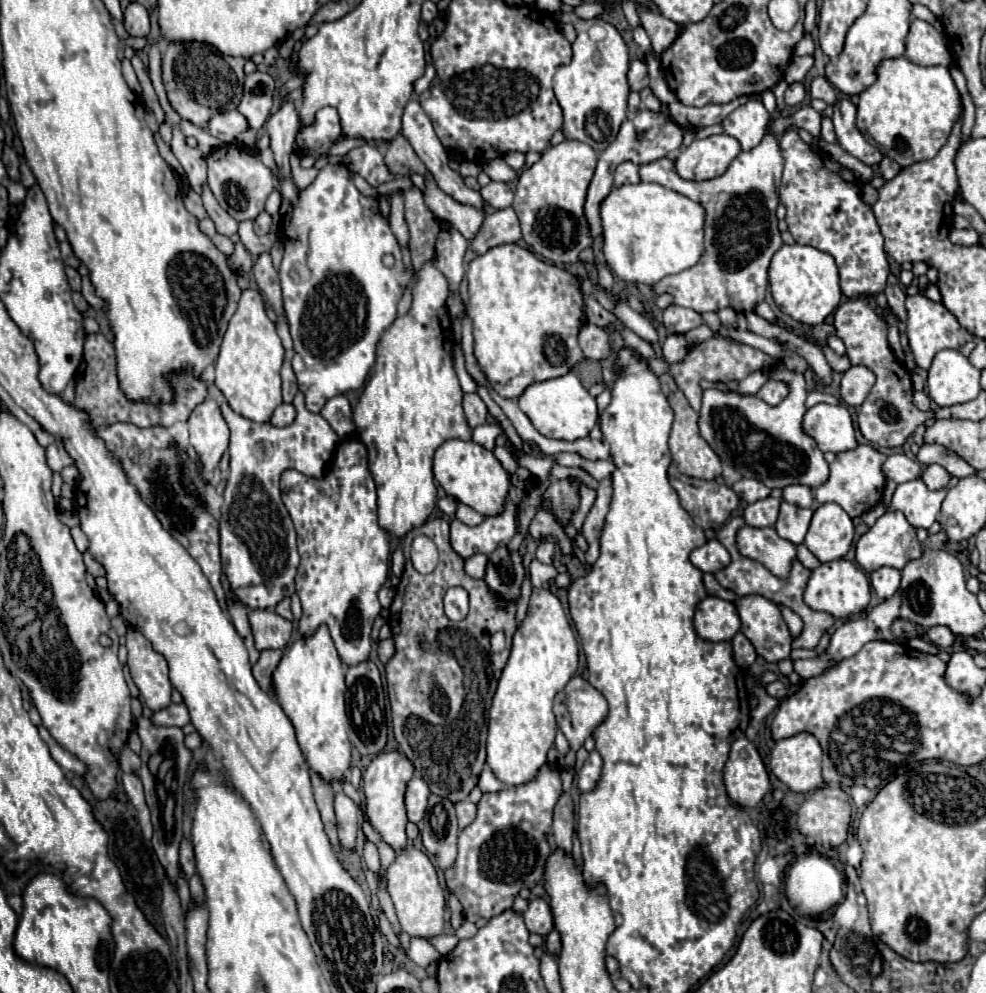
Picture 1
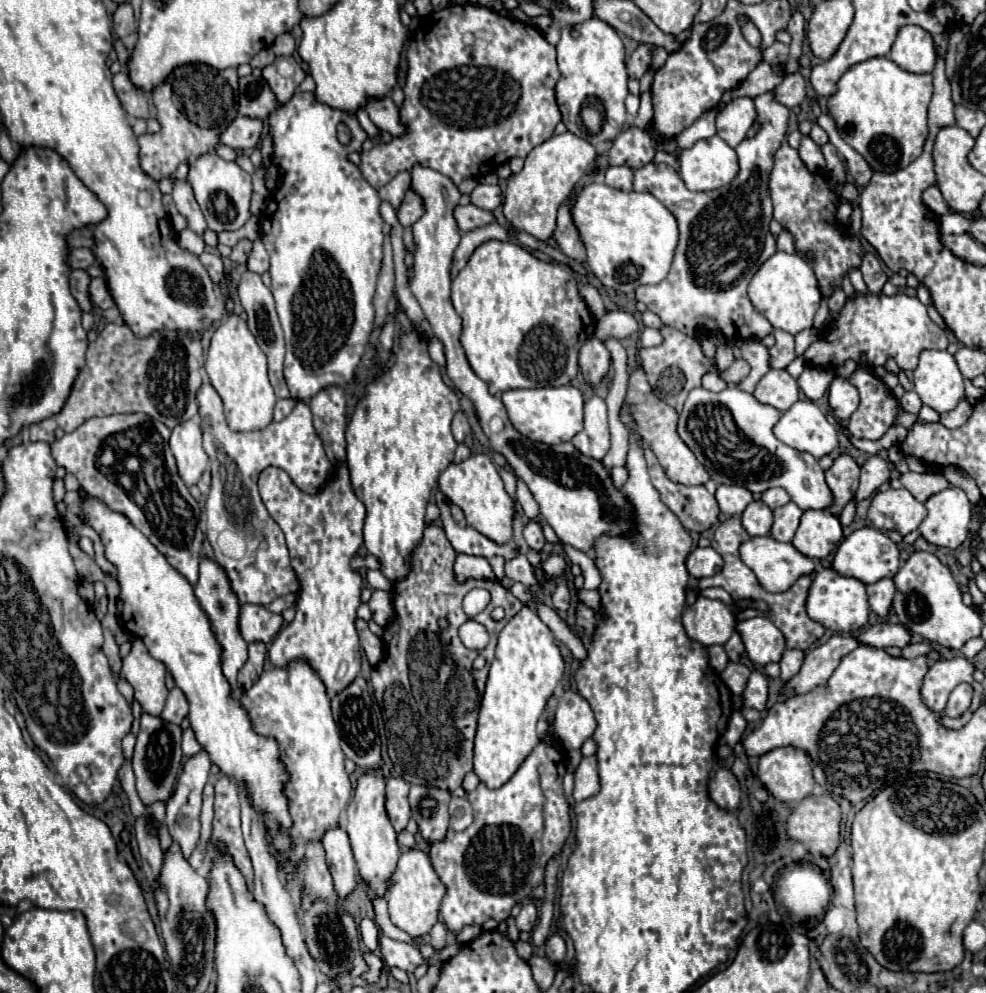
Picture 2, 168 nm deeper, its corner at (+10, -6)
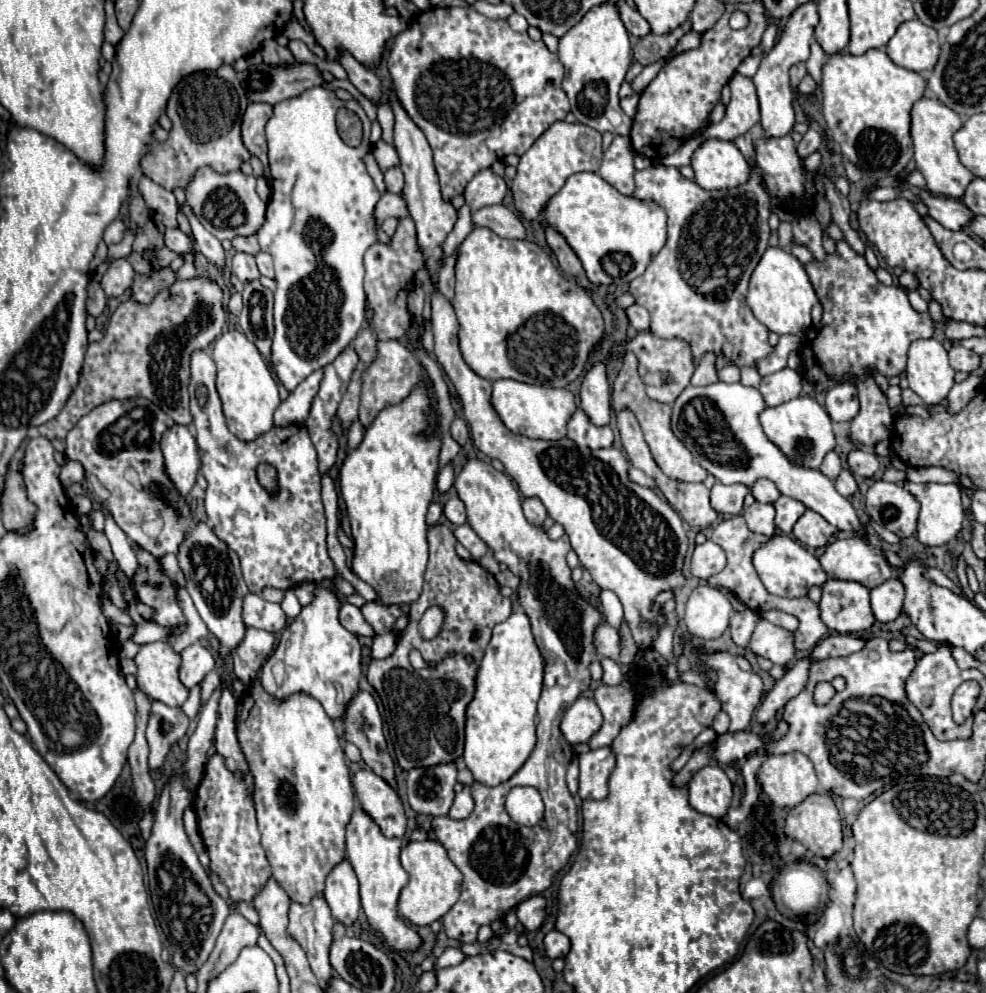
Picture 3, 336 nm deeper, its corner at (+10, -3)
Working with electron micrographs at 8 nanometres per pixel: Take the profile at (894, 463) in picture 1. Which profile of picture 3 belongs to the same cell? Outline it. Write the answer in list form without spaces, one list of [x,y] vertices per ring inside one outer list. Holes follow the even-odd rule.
[[[858,448],[848,454],[848,464],[854,474],[864,476],[864,478],[872,478],[878,470],[878,456],[872,450]]]

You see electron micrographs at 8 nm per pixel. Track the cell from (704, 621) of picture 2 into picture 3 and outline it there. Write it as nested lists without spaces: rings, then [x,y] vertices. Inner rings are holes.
[[[700,584],[686,602],[684,624],[690,636],[714,640],[724,634],[730,624],[732,606],[718,588]]]

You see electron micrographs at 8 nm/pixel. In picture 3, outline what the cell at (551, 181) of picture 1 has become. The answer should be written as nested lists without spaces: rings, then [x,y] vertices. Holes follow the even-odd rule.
[[[554,122],[528,152],[520,156],[518,174],[512,180],[514,208],[524,220],[538,220],[550,202],[550,198],[564,186],[568,176],[580,172],[598,172],[602,162],[602,134],[590,126],[580,126],[578,122]]]

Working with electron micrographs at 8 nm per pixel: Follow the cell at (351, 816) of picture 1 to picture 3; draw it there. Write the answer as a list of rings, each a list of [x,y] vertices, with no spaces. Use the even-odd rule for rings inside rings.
[[[344,858],[340,864],[332,868],[326,878],[324,898],[332,910],[332,916],[350,926],[360,914],[360,894],[358,894],[358,878],[354,874],[352,864]]]

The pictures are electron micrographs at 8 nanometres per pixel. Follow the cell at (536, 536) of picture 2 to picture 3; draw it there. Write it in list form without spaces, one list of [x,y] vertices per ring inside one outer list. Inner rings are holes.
[[[524,498],[522,500],[522,508],[524,508],[524,516],[532,526],[542,526],[546,520],[546,508],[538,498]]]

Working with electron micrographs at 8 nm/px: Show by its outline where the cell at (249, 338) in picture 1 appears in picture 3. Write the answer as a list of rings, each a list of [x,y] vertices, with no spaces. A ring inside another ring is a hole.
[[[238,330],[222,332],[212,346],[212,358],[218,368],[216,388],[224,406],[226,424],[240,440],[254,440],[272,428],[272,414],[280,404],[278,386],[270,368],[262,360],[256,346]]]

